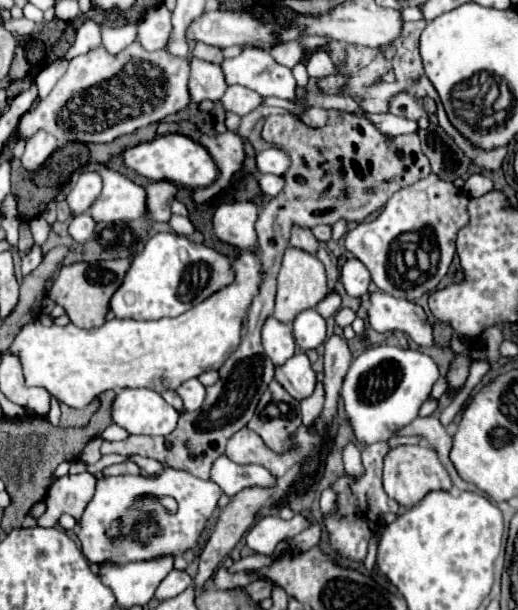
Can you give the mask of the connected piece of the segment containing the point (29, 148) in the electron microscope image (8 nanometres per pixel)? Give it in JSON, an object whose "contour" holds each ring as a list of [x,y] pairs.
{"contour":[[[44,130],[36,132],[32,138],[26,140],[26,150],[24,150],[24,156],[22,156],[22,166],[26,170],[30,170],[30,172],[36,172],[48,160],[48,156],[56,148],[58,148],[58,140],[52,134],[48,134]]]}

